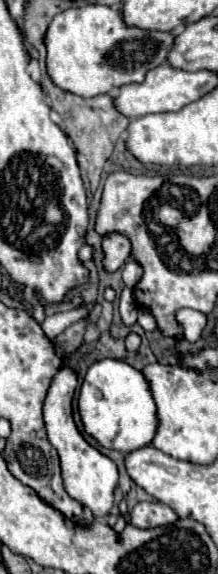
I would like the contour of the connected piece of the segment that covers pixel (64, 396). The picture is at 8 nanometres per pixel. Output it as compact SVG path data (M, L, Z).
M62 366L50 382L48 394L44 398L44 422L50 444L58 450L60 466L62 466L62 478L66 492L78 500L84 508L88 508L96 518L108 516L112 504L114 504L114 488L118 484L118 470L114 460L98 452L94 446L90 446L80 430L76 428L74 414L72 414L72 398L78 384L78 374L70 366Z

